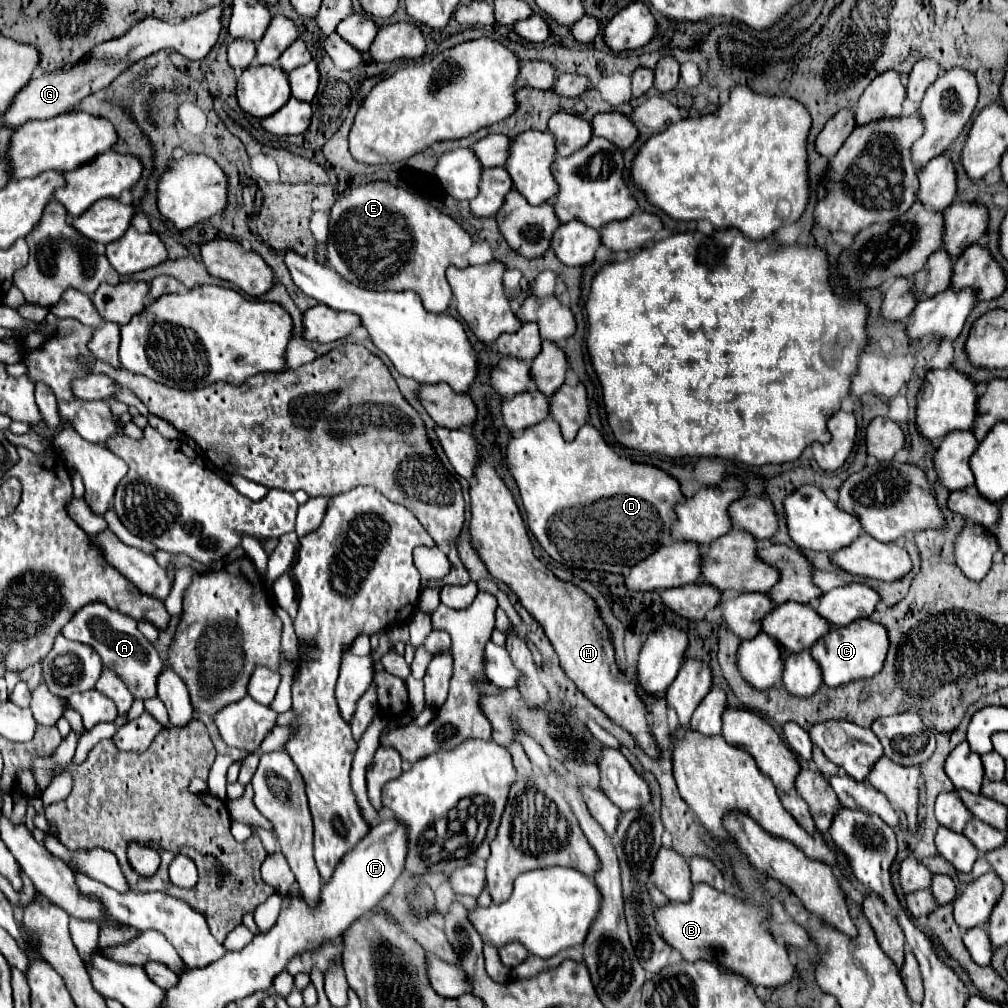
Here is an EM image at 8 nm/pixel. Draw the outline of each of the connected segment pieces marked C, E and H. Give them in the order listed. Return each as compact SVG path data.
M873 619L853 621L847 627L833 627L825 637L821 637L811 647L813 657L817 659L817 663L823 669L825 685L829 685L829 687L847 685L851 681L869 679L869 677L877 675L885 665L887 651L889 651L889 633L881 623L877 623Z
M369 183L343 195L331 209L331 227L327 241L327 257L331 267L349 283L371 291L415 291L425 309L431 313L445 313L451 303L451 287L445 279L449 265L469 265L467 251L471 249L471 235L449 215L435 209L427 199L409 193L391 183Z
M481 461L475 471L477 485L471 487L471 535L473 547L491 571L491 575L509 585L519 597L521 605L543 625L545 635L553 643L563 671L575 681L577 689L597 705L615 725L633 735L637 745L649 757L661 757L659 743L647 723L647 705L637 693L625 671L615 661L613 635L599 615L599 607L591 595L573 583L555 577L535 555L529 539L529 531L513 501L511 491L503 479Z

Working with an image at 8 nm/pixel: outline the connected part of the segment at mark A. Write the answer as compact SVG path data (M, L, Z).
M95 601L95 603L87 603L79 611L75 611L73 617L69 619L69 623L63 627L61 635L65 635L67 639L73 639L73 641L93 645L103 659L103 667L109 665L109 669L117 669L117 673L121 673L121 679L129 685L129 689L133 689L135 699L137 697L141 697L141 699L155 697L157 673L161 673L163 661L161 661L159 653L155 651L155 647L137 629L137 621L133 621L133 617L117 613L109 607L105 607L101 601Z

